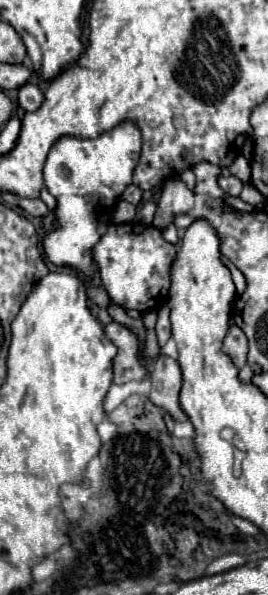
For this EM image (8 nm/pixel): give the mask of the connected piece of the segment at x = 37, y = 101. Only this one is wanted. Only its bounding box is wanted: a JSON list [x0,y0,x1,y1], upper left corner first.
[19,84,43,112]

